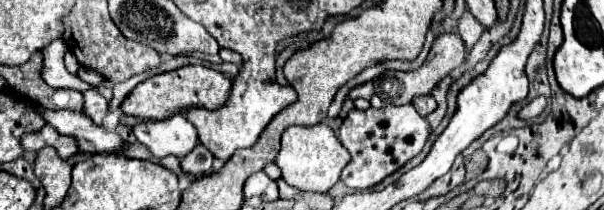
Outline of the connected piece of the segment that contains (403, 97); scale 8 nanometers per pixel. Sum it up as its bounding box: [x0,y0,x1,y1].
[372,33,466,105]

